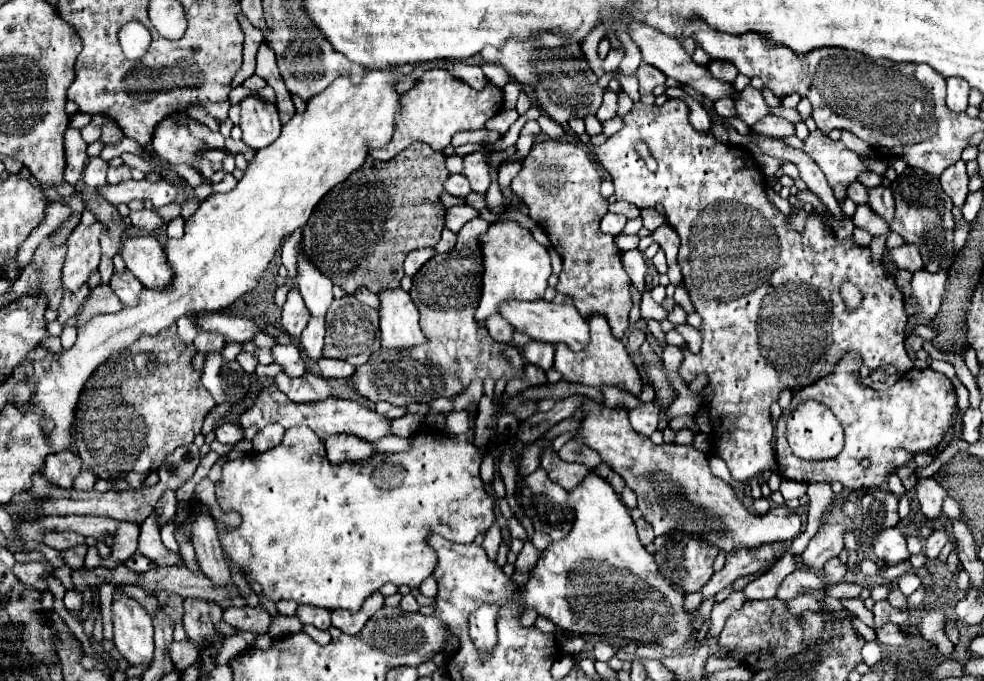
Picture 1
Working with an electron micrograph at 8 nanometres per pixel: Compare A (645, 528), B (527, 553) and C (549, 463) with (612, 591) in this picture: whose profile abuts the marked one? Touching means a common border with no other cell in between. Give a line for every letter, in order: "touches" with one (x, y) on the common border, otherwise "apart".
A: touches (637, 534)
B: touches (537, 561)
C: touches (581, 481)

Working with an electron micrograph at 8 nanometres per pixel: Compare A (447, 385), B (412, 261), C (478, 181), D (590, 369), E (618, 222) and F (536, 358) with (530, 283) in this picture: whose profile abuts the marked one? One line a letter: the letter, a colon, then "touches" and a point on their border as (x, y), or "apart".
A: touches (481, 273)
B: apart
C: apart
D: apart
E: apart
F: apart

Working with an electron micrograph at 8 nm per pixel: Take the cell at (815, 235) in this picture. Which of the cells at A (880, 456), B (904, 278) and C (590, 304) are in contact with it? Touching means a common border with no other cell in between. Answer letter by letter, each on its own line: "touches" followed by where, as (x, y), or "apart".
A: touches (833, 368)
B: touches (899, 288)
C: touches (595, 162)

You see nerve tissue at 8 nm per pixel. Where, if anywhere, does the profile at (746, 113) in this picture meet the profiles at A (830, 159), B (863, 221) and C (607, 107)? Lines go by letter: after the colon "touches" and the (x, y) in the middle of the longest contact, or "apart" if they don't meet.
A: apart
B: apart
C: apart

